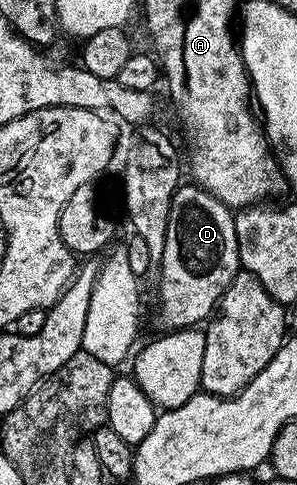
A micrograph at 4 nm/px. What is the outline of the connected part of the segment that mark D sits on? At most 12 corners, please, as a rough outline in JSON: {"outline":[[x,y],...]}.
{"outline":[[196,183],[171,198],[161,321],[214,316],[239,271],[234,210]]}

